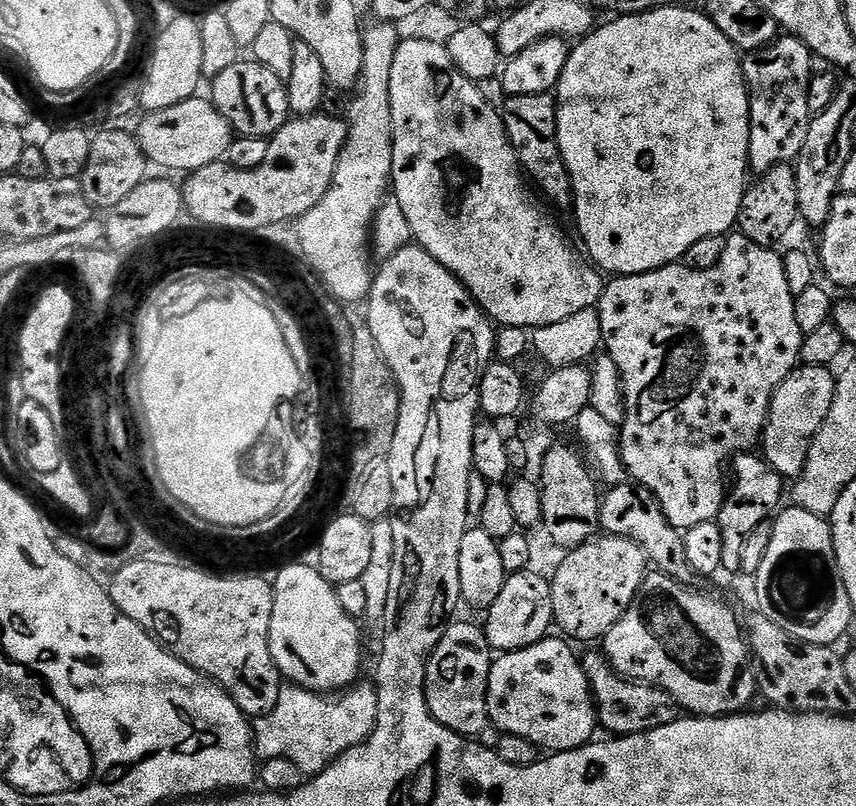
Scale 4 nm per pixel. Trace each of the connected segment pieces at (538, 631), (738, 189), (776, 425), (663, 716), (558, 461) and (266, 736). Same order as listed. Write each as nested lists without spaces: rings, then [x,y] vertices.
[[[532,571],[511,573],[504,581],[502,594],[498,594],[498,598],[494,598],[494,602],[486,610],[488,621],[483,621],[482,627],[493,653],[503,654],[534,646],[534,642],[545,639],[553,627],[552,585],[549,577],[539,576]]]
[[[665,6],[651,8],[648,12],[639,12],[633,16],[616,16],[609,20],[612,20],[609,24],[601,23],[593,27],[592,31],[569,51],[568,61],[562,70],[560,83],[554,89],[554,95],[556,141],[560,147],[558,156],[559,159],[564,159],[563,171],[570,174],[576,228],[584,239],[583,251],[601,273],[615,278],[646,274],[650,270],[664,268],[667,264],[683,261],[686,250],[690,250],[694,242],[711,236],[728,236],[737,227],[742,198],[750,183],[750,106],[748,87],[744,85],[741,53],[703,11]]]
[[[805,364],[798,366],[784,379],[782,386],[778,386],[770,402],[762,437],[762,455],[778,475],[795,478],[803,474],[814,434],[818,434],[822,422],[826,422],[826,414],[830,414],[834,402],[837,377],[834,372],[832,376],[832,371],[831,367]]]
[[[596,650],[582,660],[584,673],[592,687],[592,698],[596,705],[598,724],[605,733],[616,736],[629,736],[639,732],[658,730],[658,726],[670,726],[670,722],[681,719],[682,709],[666,690],[652,684],[641,684],[638,680],[628,680],[612,669],[612,663],[603,651]]]
[[[568,444],[554,445],[545,454],[544,461],[540,464],[540,476],[538,475],[542,494],[542,532],[545,532],[560,550],[582,546],[595,540],[602,532],[600,526],[602,492],[598,487],[597,477],[590,471],[585,457],[577,452]]]
[[[357,683],[339,694],[311,692],[295,686],[281,687],[272,713],[255,725],[257,757],[287,758],[308,778],[329,768],[343,752],[361,744],[374,730],[378,718],[378,694],[371,683],[364,683]]]

